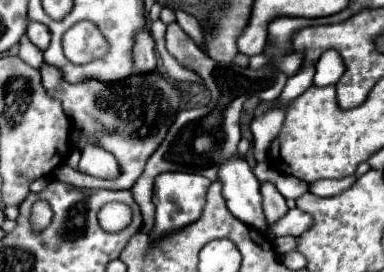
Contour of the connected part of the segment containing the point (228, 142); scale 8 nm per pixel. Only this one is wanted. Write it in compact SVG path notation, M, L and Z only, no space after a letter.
M177 22L170 23L166 29L166 49L168 53L186 69L192 69L194 73L198 73L206 87L212 93L212 101L206 107L198 107L198 109L186 109L180 111L174 119L174 123L170 125L164 141L160 143L160 147L154 151L154 155L150 155L144 173L140 175L140 179L136 181L136 185L132 187L132 195L138 201L140 209L142 209L142 217L144 217L144 225L142 231L150 233L152 225L154 225L154 205L150 201L152 197L152 185L154 179L160 173L166 171L186 171L186 173L200 173L204 177L208 177L210 181L218 179L218 167L232 157L244 157L238 153L238 141L240 141L240 133L236 133L236 125L240 121L240 111L242 111L242 103L250 97L256 95L262 101L272 101L278 99L284 85L286 85L286 75L274 67L262 67L262 69L240 69L236 73L236 65L218 65L214 59L210 59L182 29Z

